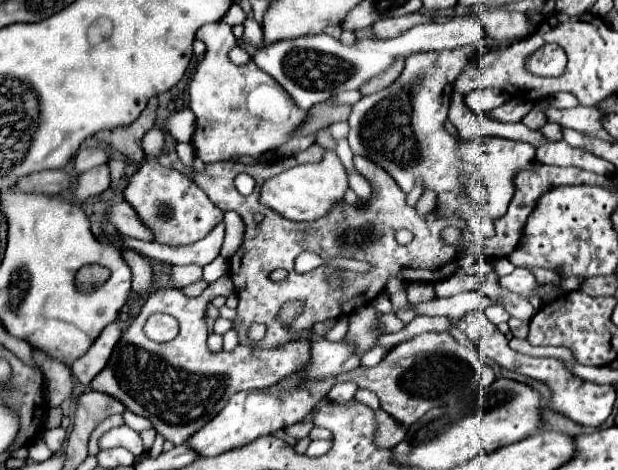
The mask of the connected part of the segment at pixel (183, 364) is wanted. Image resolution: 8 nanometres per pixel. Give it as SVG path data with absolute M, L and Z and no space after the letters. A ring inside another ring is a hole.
M228 275L210 283L198 297L186 297L180 289L154 289L146 297L140 315L122 331L106 369L92 379L90 389L116 397L128 411L150 419L156 433L160 433L164 439L172 441L174 445L182 445L192 433L204 427L206 421L222 411L234 393L266 389L298 371L310 357L308 341L288 341L286 345L278 345L274 349L238 345L234 351L210 351L206 343L206 305L218 295L230 295L230 291L234 291L234 287ZM154 311L168 313L178 321L180 333L176 339L168 343L154 343L146 339L142 325Z

